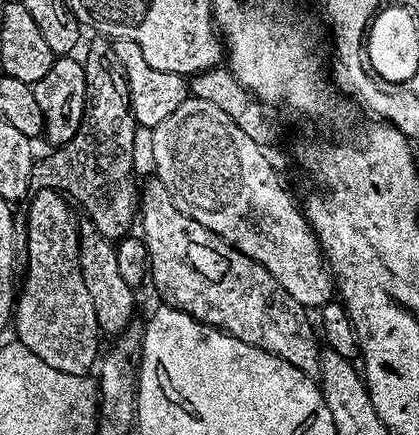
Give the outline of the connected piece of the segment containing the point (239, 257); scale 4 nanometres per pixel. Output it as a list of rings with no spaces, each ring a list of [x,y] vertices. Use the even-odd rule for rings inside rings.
[[[157,176],[148,177],[148,181],[143,185],[143,195],[141,191],[137,201],[137,213],[141,218],[141,225],[143,221],[141,236],[151,260],[149,281],[150,284],[155,284],[155,289],[163,300],[160,302],[164,306],[185,311],[185,315],[201,323],[222,329],[224,333],[241,339],[241,343],[249,343],[261,351],[277,355],[302,373],[318,378],[321,345],[317,340],[316,326],[314,329],[310,319],[307,318],[309,316],[307,306],[297,303],[297,299],[293,299],[293,295],[289,295],[289,291],[285,291],[285,287],[281,287],[281,283],[277,283],[277,279],[273,279],[273,275],[269,275],[269,271],[265,271],[261,263],[231,248],[216,233],[209,231],[209,227],[201,227],[197,219],[180,213],[165,183],[161,183],[161,179]]]

